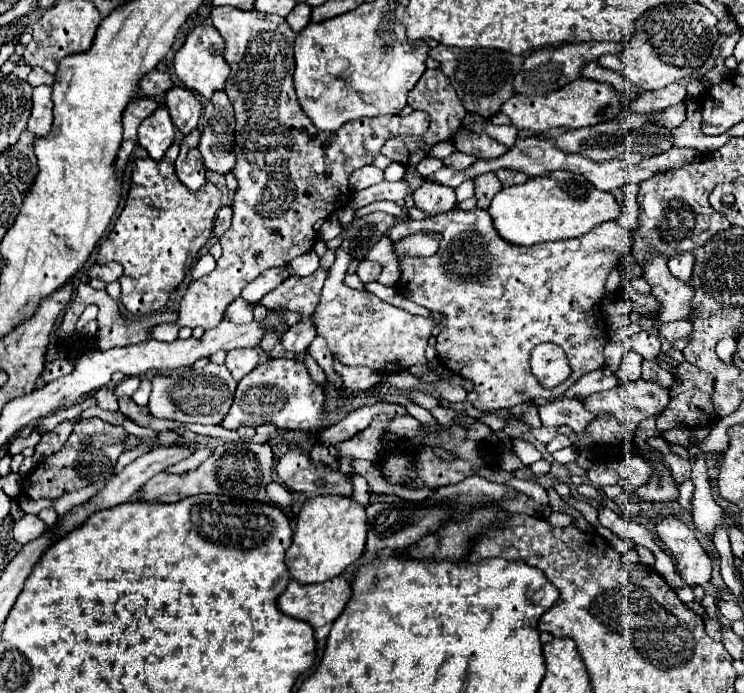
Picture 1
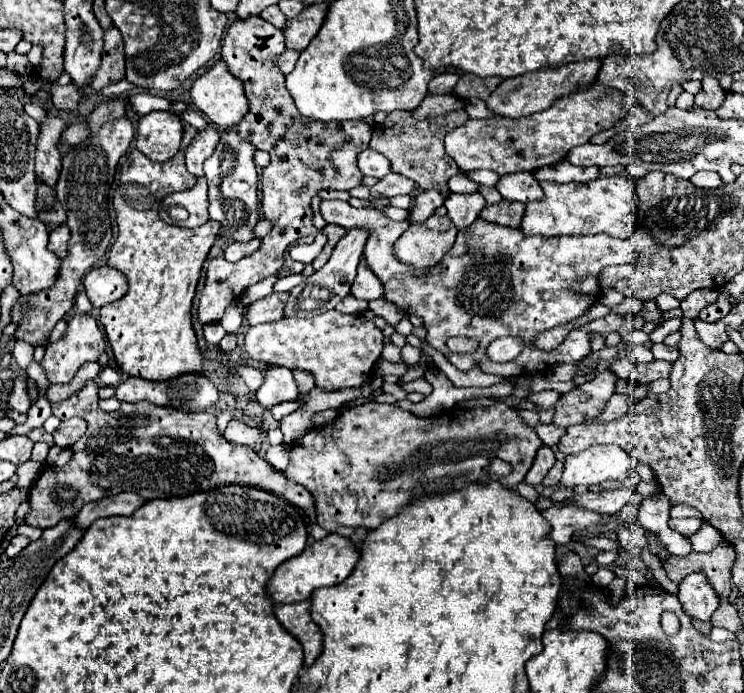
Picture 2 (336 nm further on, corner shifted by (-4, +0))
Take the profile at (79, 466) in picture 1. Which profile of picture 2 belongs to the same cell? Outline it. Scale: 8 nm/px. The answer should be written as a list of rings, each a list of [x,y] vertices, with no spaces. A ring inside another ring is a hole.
[[[88,381],[78,393],[68,397],[66,401],[60,403],[60,413],[62,415],[78,415],[88,423],[86,433],[78,443],[74,443],[72,449],[72,459],[64,467],[54,467],[46,465],[44,471],[40,473],[38,481],[30,489],[30,511],[24,517],[24,523],[36,525],[40,529],[48,529],[56,525],[60,519],[74,517],[82,505],[102,499],[106,495],[116,495],[124,491],[134,491],[142,495],[146,501],[158,499],[158,497],[186,497],[194,495],[206,489],[214,489],[220,485],[256,485],[264,491],[270,491],[278,495],[280,499],[286,499],[292,505],[298,505],[302,509],[310,511],[310,517],[314,519],[314,501],[312,495],[304,487],[298,487],[298,483],[290,481],[284,477],[282,471],[276,471],[260,459],[254,449],[244,447],[244,445],[232,445],[228,443],[216,429],[216,417],[212,413],[184,413],[168,407],[154,407],[152,403],[122,403],[122,407],[114,413],[102,411],[98,407],[98,385],[94,381]]]

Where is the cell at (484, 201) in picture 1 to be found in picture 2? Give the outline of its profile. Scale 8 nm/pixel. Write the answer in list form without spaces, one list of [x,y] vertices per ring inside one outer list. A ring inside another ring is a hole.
[[[502,199],[500,203],[494,205],[486,205],[480,213],[482,219],[498,223],[498,225],[508,225],[508,227],[520,227],[520,219],[524,213],[524,205],[522,203],[508,203],[506,199]]]

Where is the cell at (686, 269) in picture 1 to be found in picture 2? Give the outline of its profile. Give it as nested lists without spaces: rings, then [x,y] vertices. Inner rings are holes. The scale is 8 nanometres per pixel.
[[[696,289],[696,291],[692,291],[692,293],[682,301],[680,309],[682,309],[684,317],[694,319],[694,317],[698,317],[698,313],[700,313],[706,305],[714,303],[716,299],[718,299],[718,291],[716,291],[716,289],[708,289],[708,291]]]

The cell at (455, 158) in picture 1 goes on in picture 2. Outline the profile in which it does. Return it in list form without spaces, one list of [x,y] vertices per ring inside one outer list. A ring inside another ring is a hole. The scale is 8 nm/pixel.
[[[450,193],[444,201],[444,207],[448,209],[448,217],[452,223],[462,229],[474,223],[478,219],[480,209],[486,205],[484,197],[480,193],[470,193],[470,195],[460,195],[460,193]]]

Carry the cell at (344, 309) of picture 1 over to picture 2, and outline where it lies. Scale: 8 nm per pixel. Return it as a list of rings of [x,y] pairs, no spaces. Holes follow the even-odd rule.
[[[326,311],[310,319],[282,317],[280,321],[250,327],[244,339],[246,351],[252,359],[268,365],[282,365],[288,369],[310,371],[316,377],[316,385],[328,391],[360,387],[374,371],[374,365],[384,347],[384,335],[364,315],[342,315],[338,311]]]

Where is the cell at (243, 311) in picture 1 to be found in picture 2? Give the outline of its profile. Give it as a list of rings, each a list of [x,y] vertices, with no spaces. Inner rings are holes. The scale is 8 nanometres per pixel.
[[[272,293],[252,303],[246,311],[246,321],[250,325],[260,325],[260,323],[272,323],[282,319],[282,309],[286,299],[288,299],[288,293]]]

